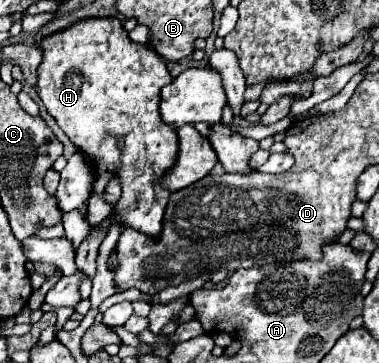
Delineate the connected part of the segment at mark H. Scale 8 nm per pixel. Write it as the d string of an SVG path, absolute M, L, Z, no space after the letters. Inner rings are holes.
M85 18L69 28L55 32L41 40L43 62L37 68L39 96L45 102L47 112L55 118L61 130L71 142L85 152L97 166L97 182L87 202L87 222L99 224L105 218L119 218L125 226L131 226L143 234L159 236L163 212L169 200L169 190L159 184L159 178L173 166L177 156L177 134L173 126L165 124L159 114L159 92L173 78L165 66L165 60L149 46L137 44L129 38L127 30L117 18ZM131 134L131 148L125 148L125 138ZM117 174L121 178L121 200L117 206L109 206L101 198L105 182Z

